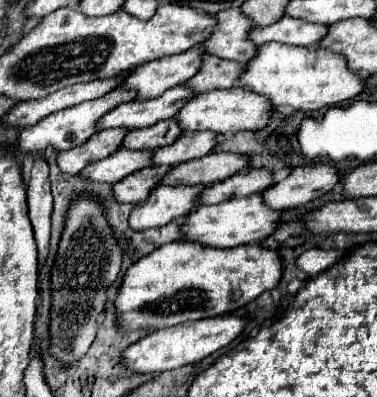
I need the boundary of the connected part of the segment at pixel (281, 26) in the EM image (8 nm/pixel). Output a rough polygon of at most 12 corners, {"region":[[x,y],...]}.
{"region":[[282,16],[248,32],[254,44],[312,46],[326,26]]}

